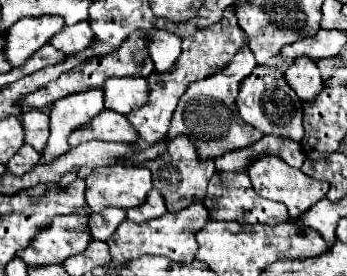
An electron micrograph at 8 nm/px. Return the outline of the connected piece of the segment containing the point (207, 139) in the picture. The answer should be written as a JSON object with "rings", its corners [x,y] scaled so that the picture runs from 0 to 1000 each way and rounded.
{"rings":[[[709,174],[709,188],[686,188],[686,203],[674,203],[674,232],[663,232],[663,246],[646,246],[640,261],[622,261],[617,275],[599,275],[588,290],[548,304],[501,399],[496,449],[484,471],[484,507],[501,507],[519,486],[542,493],[576,580],[640,565],[663,543],[715,536],[720,522],[749,507],[761,486],[732,471],[720,449],[697,442],[674,377],[692,326],[692,297],[715,283],[732,246],[738,246],[738,217],[726,188]]]}

